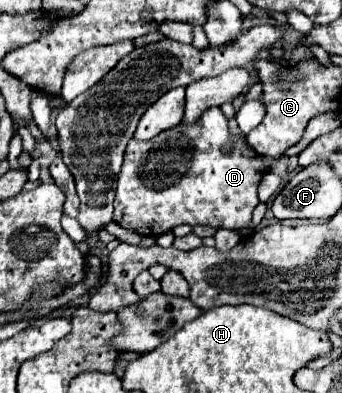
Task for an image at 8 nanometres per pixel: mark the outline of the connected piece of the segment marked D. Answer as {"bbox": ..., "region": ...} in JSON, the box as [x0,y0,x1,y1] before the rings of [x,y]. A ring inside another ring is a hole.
{"bbox":[113,107,267,235],"region":[[[211,107],[209,111],[205,111],[205,115],[201,115],[199,121],[191,123],[191,125],[183,125],[179,123],[177,127],[171,127],[169,131],[163,131],[161,135],[149,139],[149,141],[139,141],[139,139],[131,139],[129,145],[127,145],[127,151],[125,151],[125,161],[123,161],[123,167],[121,167],[121,173],[117,177],[117,195],[115,195],[115,215],[113,215],[113,221],[119,223],[121,227],[125,229],[133,229],[141,235],[161,235],[165,231],[171,231],[173,227],[181,225],[181,223],[187,223],[187,225],[209,225],[209,227],[215,227],[215,229],[243,229],[243,227],[249,227],[251,223],[251,215],[253,215],[253,209],[257,207],[259,203],[259,197],[257,197],[257,185],[259,181],[263,179],[263,175],[267,173],[267,157],[263,155],[257,155],[257,151],[251,151],[251,147],[245,143],[245,137],[233,137],[229,133],[229,127],[227,127],[227,117],[223,115],[223,111],[219,107]],[[231,143],[231,151],[225,153],[223,147]]]}

